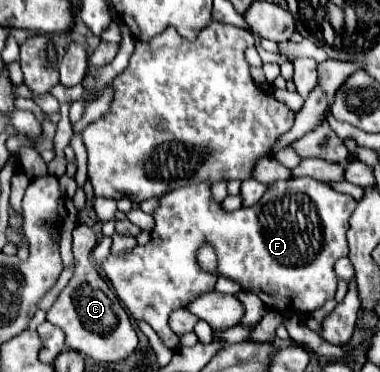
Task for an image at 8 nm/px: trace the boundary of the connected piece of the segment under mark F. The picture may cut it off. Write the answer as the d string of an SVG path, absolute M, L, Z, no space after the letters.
M288 178L268 186L266 196L262 196L258 204L228 212L226 208L222 208L220 202L212 198L210 182L196 182L186 188L166 192L166 196L162 194L158 208L154 210L156 226L152 230L150 242L146 246L136 246L128 252L108 254L108 258L102 262L102 270L128 312L136 320L142 318L150 322L158 336L162 336L164 344L170 348L178 346L178 336L168 326L170 312L186 306L200 294L213 290L216 284L216 278L208 272L202 272L196 264L196 250L206 242L216 248L218 270L238 282L244 290L258 294L268 308L308 314L335 296L338 279L332 266L338 258L348 256L346 233L354 204L356 200L352 196L334 192L328 184L314 178Z

